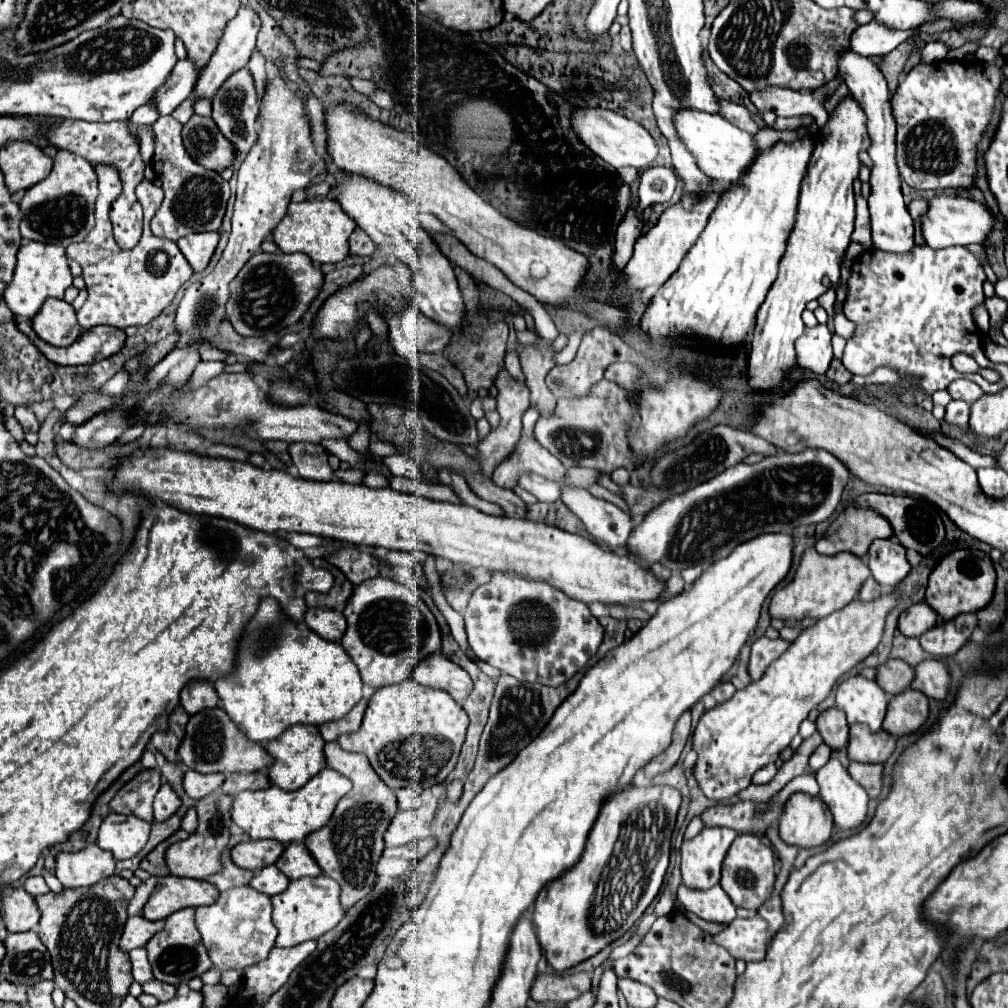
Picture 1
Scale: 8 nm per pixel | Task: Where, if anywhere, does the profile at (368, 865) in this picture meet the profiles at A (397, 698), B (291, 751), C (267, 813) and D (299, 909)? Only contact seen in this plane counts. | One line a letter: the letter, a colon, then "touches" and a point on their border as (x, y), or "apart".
A: touches (368, 763)
B: touches (324, 755)
C: touches (337, 801)
D: touches (339, 888)

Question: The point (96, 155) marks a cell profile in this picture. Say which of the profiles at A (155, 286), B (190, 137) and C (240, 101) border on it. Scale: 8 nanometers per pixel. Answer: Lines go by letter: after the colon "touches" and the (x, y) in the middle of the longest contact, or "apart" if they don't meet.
A: touches (113, 166)
B: apart
C: apart

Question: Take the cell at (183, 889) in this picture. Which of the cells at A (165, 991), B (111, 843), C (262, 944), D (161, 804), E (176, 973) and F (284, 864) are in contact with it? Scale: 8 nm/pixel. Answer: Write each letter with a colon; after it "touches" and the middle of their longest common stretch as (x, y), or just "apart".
A: apart
B: apart
C: touches (209, 904)
D: apart
E: touches (179, 910)
F: apart

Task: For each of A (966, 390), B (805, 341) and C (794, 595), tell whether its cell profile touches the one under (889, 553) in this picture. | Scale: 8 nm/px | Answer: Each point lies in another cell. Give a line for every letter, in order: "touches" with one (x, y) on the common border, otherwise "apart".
A: apart
B: apart
C: touches (868, 566)

